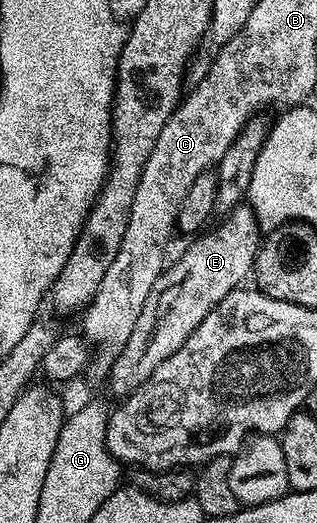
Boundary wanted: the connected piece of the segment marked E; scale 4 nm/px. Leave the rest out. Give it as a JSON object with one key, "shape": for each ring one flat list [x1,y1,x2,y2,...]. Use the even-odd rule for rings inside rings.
{"shape":[[236,206,227,215,216,232,199,235,182,254,180,260,187,268,186,278,172,302,170,312,162,315,144,350,147,367,153,368,178,352,192,331,235,288,251,277,254,260,262,242,260,225,253,209]]}

